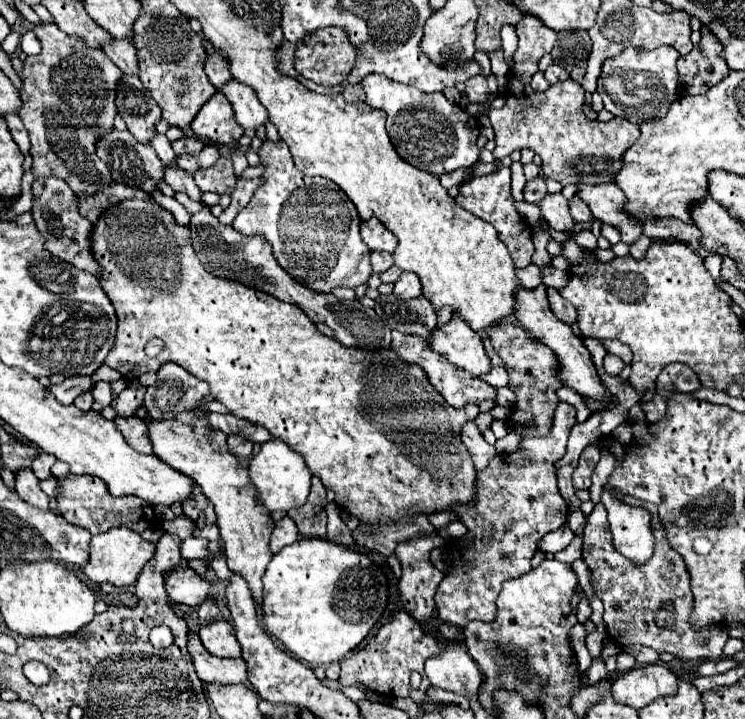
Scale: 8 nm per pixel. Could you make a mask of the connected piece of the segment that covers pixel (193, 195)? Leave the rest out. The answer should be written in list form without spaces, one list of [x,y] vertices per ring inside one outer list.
[[[166,165],[166,167],[164,167],[164,179],[166,179],[166,183],[168,183],[174,191],[184,191],[184,193],[190,195],[190,199],[200,201],[202,191],[196,187],[194,179],[188,177],[188,173],[184,173],[178,165]]]

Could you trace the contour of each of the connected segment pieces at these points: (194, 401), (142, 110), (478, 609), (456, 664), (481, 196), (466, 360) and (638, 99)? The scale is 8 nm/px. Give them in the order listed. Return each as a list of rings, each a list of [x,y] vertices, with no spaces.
[[[162,363],[156,375],[156,385],[148,387],[144,397],[148,413],[156,419],[168,419],[186,409],[194,409],[208,395],[208,383],[196,379],[176,363]]]
[[[126,73],[120,77],[116,87],[116,111],[138,141],[150,143],[156,133],[154,125],[162,119],[162,115],[160,107],[152,101],[152,97],[148,97],[148,91],[138,77],[128,77]]]
[[[558,403],[554,425],[548,437],[526,437],[520,441],[518,451],[510,455],[496,455],[492,457],[492,463],[488,463],[488,469],[478,471],[476,477],[476,499],[472,503],[456,503],[452,511],[456,517],[466,525],[466,535],[462,535],[456,543],[456,549],[452,551],[452,567],[442,579],[438,593],[436,593],[436,609],[442,621],[448,621],[456,627],[466,627],[470,621],[484,621],[492,623],[496,619],[496,597],[502,589],[502,583],[508,579],[522,577],[528,573],[530,561],[536,553],[538,541],[550,533],[560,529],[566,523],[568,517],[568,505],[560,497],[555,462],[562,458],[562,451],[568,441],[568,433],[576,423],[576,411],[568,403]]]
[[[448,643],[436,657],[428,657],[424,669],[432,687],[442,687],[464,697],[478,695],[482,685],[482,673],[462,643]]]
[[[496,161],[496,165],[498,165],[498,171],[490,173],[490,175],[474,177],[472,181],[468,181],[460,189],[460,195],[456,197],[456,203],[460,207],[464,207],[466,211],[474,213],[476,217],[480,217],[480,219],[494,225],[494,229],[498,231],[500,241],[508,247],[508,251],[514,259],[514,265],[520,269],[520,267],[530,265],[530,257],[534,255],[532,231],[530,231],[530,225],[520,217],[520,213],[514,207],[514,199],[512,199],[512,193],[510,193],[510,169],[500,165],[498,161]]]
[[[452,317],[446,325],[432,329],[432,341],[428,341],[428,345],[444,355],[452,365],[462,367],[474,377],[490,371],[490,359],[480,335],[468,327],[462,317]]]
[[[658,47],[654,51],[626,49],[620,57],[604,61],[602,75],[598,79],[598,93],[602,95],[604,109],[612,115],[634,121],[636,125],[664,117],[672,101],[678,99],[678,57],[680,53],[676,49]]]

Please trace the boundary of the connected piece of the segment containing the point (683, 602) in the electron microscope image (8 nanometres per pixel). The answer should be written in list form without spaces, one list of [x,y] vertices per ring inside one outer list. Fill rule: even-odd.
[[[596,507],[592,511],[592,515],[588,517],[586,529],[584,529],[584,553],[582,559],[590,571],[590,585],[594,589],[594,593],[598,595],[598,599],[604,603],[604,623],[608,627],[608,635],[614,643],[618,645],[644,645],[654,649],[656,653],[672,653],[676,657],[682,659],[720,659],[722,657],[722,647],[728,641],[728,633],[724,627],[708,627],[702,631],[694,631],[690,625],[690,613],[692,613],[692,591],[690,591],[690,575],[686,571],[684,559],[668,545],[666,535],[664,535],[664,527],[656,517],[656,507],[654,507],[654,517],[652,517],[652,529],[656,535],[656,549],[654,555],[648,563],[644,565],[634,565],[632,561],[628,561],[626,557],[622,557],[620,553],[616,553],[614,545],[610,543],[610,529],[608,529],[608,519],[604,513],[604,507]]]

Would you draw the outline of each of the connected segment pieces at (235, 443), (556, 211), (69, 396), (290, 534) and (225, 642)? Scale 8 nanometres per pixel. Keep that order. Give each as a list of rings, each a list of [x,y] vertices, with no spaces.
[[[228,437],[228,449],[230,449],[230,453],[234,453],[240,459],[248,459],[248,457],[252,457],[254,443],[244,437]]]
[[[562,193],[546,195],[542,203],[538,203],[542,211],[542,219],[556,231],[562,233],[574,233],[576,221],[572,221],[572,215],[568,215],[568,199]]]
[[[74,375],[64,379],[58,385],[50,385],[48,391],[64,405],[70,405],[80,393],[84,391],[92,391],[92,379],[90,377],[82,377],[82,375]]]
[[[284,517],[276,523],[274,531],[272,531],[272,539],[270,539],[270,549],[272,553],[278,553],[282,547],[296,543],[298,541],[298,529],[296,523],[290,517]]]
[[[214,621],[202,625],[198,635],[202,639],[202,645],[216,657],[240,657],[242,653],[232,623],[228,621]]]

